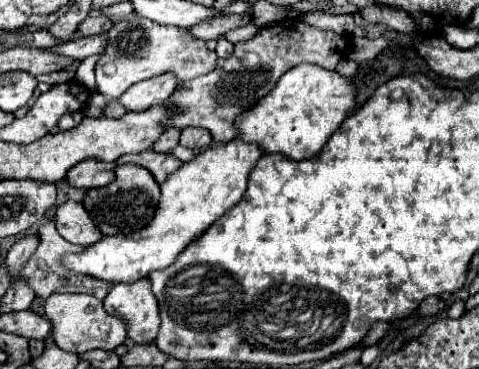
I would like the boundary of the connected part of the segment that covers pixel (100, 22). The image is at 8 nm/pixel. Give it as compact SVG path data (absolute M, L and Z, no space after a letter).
M89 16L79 24L79 34L81 36L97 36L105 34L113 22L107 16Z

